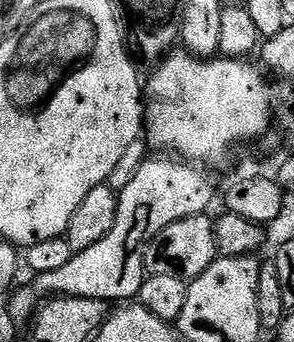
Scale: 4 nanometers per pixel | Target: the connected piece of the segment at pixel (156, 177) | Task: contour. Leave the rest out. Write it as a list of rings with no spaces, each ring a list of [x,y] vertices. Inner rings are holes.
[[[176,157],[156,158],[160,159],[145,158],[138,173],[130,177],[130,185],[118,193],[120,204],[114,229],[98,245],[75,252],[62,269],[37,274],[34,280],[38,294],[52,297],[59,293],[105,301],[132,301],[139,296],[146,278],[144,251],[153,237],[174,221],[205,214],[212,203],[212,179],[203,166]]]

